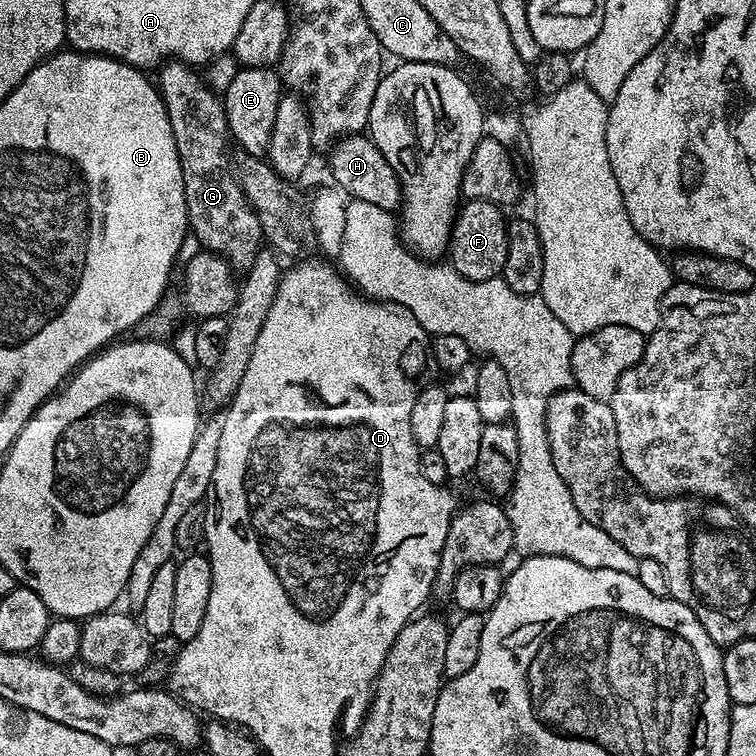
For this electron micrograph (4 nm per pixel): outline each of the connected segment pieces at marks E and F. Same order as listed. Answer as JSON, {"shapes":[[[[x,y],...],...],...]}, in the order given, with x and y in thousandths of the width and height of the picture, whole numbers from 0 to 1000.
{"shapes":[[[[319,89],[317,95],[310,98],[304,114],[299,114],[299,119],[294,123],[294,131],[302,163],[302,179],[316,200],[329,201],[332,206],[353,208],[357,177],[362,177],[362,155],[368,151],[372,126],[373,107],[364,89]]],[[[614,265],[607,271],[593,312],[590,339],[601,358],[611,362],[611,368],[627,373],[643,373],[665,361],[669,352],[672,313],[672,291],[667,280],[668,276],[663,271],[642,265]]]]}

